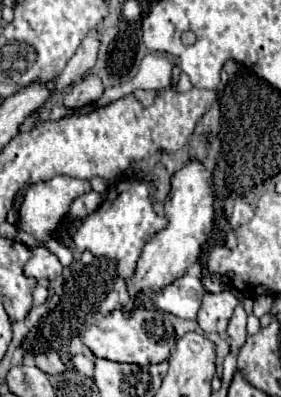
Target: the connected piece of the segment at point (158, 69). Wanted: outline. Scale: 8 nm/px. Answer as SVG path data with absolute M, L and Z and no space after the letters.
M148 53L142 59L140 71L132 81L128 81L128 83L124 83L120 87L106 89L102 93L102 97L92 103L92 107L106 107L108 103L114 103L114 101L122 99L124 95L130 95L136 89L160 91L160 89L170 85L170 77L172 77L170 71L172 71L172 63L164 53Z

